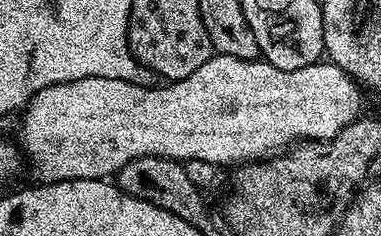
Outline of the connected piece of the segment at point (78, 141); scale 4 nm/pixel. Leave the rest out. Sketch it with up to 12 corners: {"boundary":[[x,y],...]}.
{"boundary":[[217,54],[166,88],[40,90],[44,184],[141,156],[219,166],[331,140],[364,89],[329,62]]}

